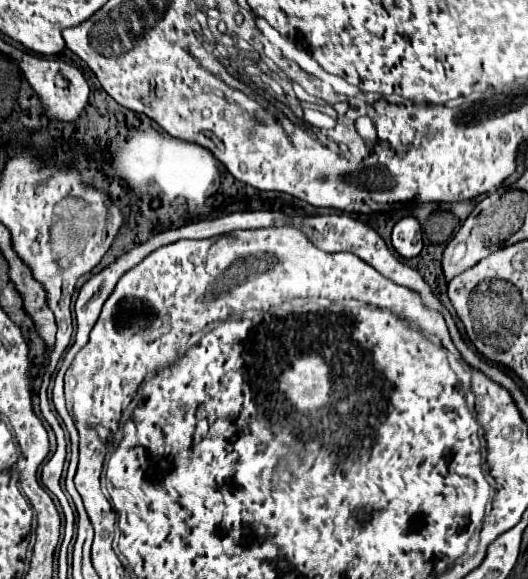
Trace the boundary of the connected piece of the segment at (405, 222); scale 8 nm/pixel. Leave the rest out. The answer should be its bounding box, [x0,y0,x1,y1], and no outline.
[391,216,421,258]

